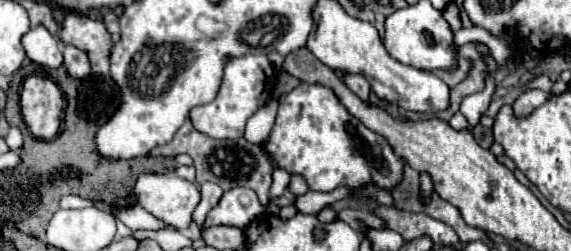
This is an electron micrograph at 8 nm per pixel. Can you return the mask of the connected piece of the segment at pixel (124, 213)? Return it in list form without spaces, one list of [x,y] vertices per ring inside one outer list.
[[[140,205],[116,209],[116,217],[122,219],[132,231],[138,231],[138,229],[158,231],[158,229],[164,229],[166,227],[166,223],[162,223],[160,219],[156,219],[154,215],[150,215],[148,211],[144,211]]]

